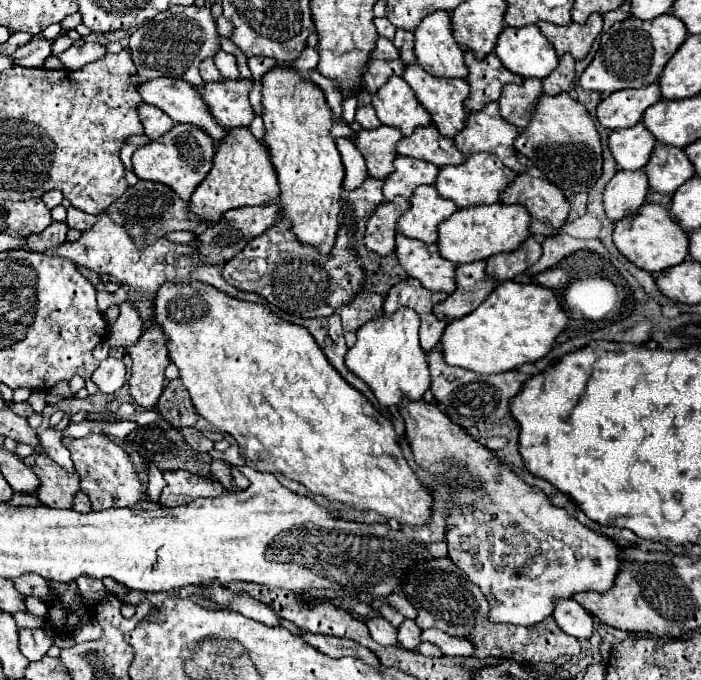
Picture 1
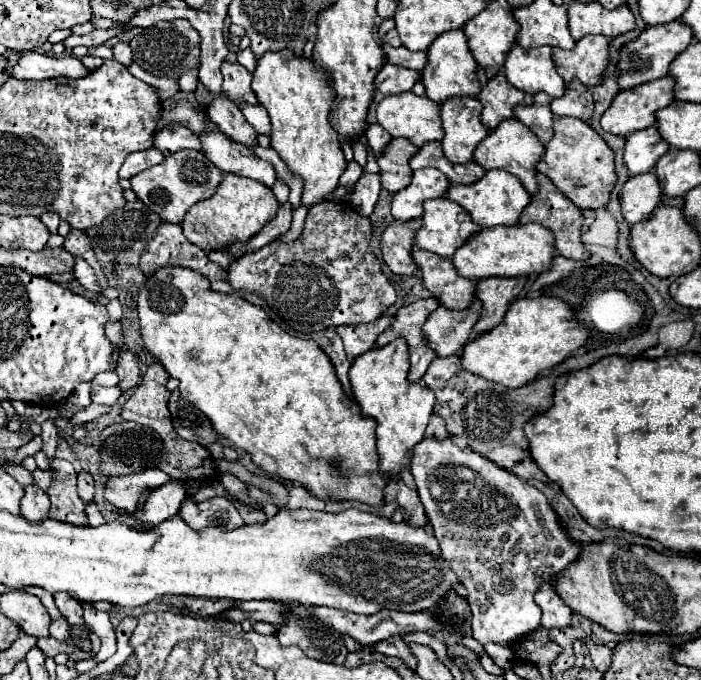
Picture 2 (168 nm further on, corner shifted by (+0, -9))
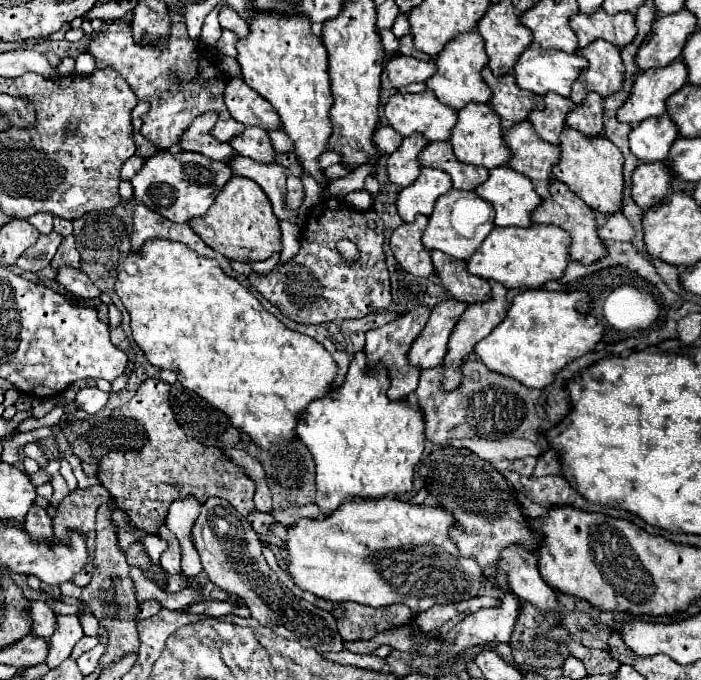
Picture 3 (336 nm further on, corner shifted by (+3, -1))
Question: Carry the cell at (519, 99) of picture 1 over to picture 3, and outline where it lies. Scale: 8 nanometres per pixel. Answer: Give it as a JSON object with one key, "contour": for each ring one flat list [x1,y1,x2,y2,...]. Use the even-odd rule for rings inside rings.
{"contour":[[557,93,545,95,545,103,547,103,547,109,533,111,529,115,529,121,541,139,545,139,547,143,559,145,559,135,567,127,565,117,569,111,575,109,575,103,571,99,557,95]]}

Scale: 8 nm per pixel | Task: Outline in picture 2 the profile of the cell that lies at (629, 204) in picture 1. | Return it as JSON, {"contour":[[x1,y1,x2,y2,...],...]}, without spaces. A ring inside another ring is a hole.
{"contour":[[652,171,630,177,620,191,624,221,628,221,628,225,644,221,660,205,660,195,660,185]]}

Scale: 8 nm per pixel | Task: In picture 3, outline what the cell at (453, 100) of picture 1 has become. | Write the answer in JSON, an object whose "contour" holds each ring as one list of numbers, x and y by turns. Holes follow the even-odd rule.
{"contour":[[469,103,465,109,457,111,459,121,451,135,451,145,455,151,455,157,463,163,471,165,483,165,487,169,495,169,501,165,507,165,511,159,511,151,507,143,503,141,503,129,501,119,497,113,493,113,493,107,487,103]]}

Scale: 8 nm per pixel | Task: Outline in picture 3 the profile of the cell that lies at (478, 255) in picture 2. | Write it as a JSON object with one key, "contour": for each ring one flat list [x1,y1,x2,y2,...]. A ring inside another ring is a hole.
{"contour":[[553,225,495,227,475,255,467,261,467,269,481,279,501,283,507,289,539,289,547,281,563,277,569,263,569,245,569,233]]}

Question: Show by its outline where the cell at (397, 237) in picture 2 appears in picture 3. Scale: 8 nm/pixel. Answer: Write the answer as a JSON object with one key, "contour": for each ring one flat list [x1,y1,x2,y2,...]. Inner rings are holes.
{"contour":[[421,215,413,223,403,223,401,227,397,227,391,235,391,249,395,259,407,273,415,277,429,277,435,273,431,255,421,243,425,227,427,227,427,217]]}

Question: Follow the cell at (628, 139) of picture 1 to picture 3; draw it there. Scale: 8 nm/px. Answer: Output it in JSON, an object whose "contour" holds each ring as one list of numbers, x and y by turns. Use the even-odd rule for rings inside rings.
{"contour":[[665,113,659,117,651,117,647,121,641,121,629,133,629,147,639,161,645,161,645,163,665,161,677,137,679,137,679,129,673,123,673,119]]}

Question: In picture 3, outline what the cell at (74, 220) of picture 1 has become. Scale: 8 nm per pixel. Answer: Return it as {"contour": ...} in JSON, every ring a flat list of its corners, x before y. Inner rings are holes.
{"contour":[[73,235,65,237,51,261,51,269,57,271,59,267,79,267,79,251,75,249]]}

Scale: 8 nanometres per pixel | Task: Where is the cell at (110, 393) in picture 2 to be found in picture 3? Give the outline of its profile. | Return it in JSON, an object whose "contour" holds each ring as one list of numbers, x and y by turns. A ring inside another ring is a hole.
{"contour":[[87,387,87,389,81,389,81,391,77,393,75,403,77,403,77,407,79,407,81,411,93,415,93,413,99,413,99,411,105,407,107,399,109,399,107,393,99,391,97,387]]}

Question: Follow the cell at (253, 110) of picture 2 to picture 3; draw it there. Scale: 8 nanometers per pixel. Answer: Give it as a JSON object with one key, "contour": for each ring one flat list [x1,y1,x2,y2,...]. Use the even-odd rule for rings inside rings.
{"contour":[[269,131,269,137,271,137,271,141,273,141,273,145,275,145,275,149,281,153,281,151,293,151,291,147,291,143,293,141,289,141,289,137,283,133,283,131]]}

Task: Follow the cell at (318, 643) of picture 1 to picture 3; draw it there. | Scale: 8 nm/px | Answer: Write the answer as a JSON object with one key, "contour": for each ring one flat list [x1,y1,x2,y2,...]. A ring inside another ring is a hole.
{"contour":[[217,497,205,501,193,525,193,543,209,579,223,591,239,597,239,601,249,607,251,617,263,627,273,629,281,637,297,639,303,647,317,649,319,653,343,649,343,639,337,633,335,619,313,603,297,599,291,589,277,579,277,573,271,571,263,557,259,535,253,531,247,517,237,513,229,501]]}

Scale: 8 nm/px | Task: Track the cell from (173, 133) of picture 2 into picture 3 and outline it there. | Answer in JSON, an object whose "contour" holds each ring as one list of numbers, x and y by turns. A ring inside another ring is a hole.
{"contour":[[205,113,201,117,197,117,197,121,193,123,193,127,189,127,185,131,185,137,181,137,181,147,185,151,195,151,201,153,213,161,221,161,221,163,231,163,233,157,237,157,239,153,229,145,229,143,221,143,215,137,209,135,209,129,215,125,215,113]]}

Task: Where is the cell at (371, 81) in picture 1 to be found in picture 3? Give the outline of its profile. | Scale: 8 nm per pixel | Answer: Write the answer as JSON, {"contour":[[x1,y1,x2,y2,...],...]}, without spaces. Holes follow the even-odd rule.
{"contour":[[397,55,387,61,387,73,393,87,405,87,409,83,425,83,437,71,435,61,419,61,413,57]]}

